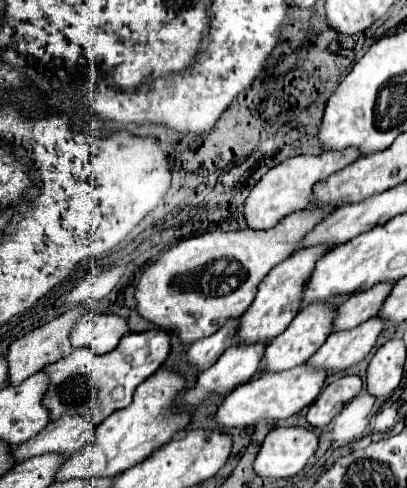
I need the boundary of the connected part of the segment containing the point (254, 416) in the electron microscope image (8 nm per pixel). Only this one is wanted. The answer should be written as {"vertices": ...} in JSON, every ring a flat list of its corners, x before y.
{"vertices":[[300,364,300,366,280,372,280,374,262,372,260,378,254,378,242,386,238,386,232,394,226,396,226,400,222,402,222,406,216,412,216,420,226,428,254,426,260,420,286,420,316,400,326,378,328,378,328,374,324,374,324,370,312,370,312,366,308,366,308,364]]}

